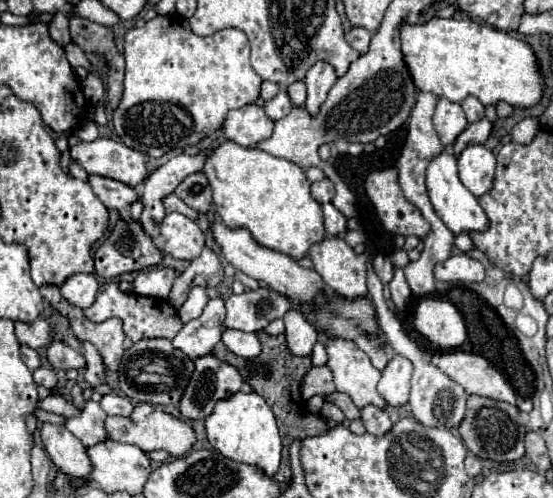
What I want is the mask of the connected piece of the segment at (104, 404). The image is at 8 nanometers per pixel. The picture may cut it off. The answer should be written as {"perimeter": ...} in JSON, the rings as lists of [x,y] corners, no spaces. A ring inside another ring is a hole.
{"perimeter":[[[105,394],[101,400],[101,408],[109,414],[109,416],[127,416],[131,414],[131,410],[135,408],[131,404],[129,398],[125,396],[115,396],[115,394]]]}

